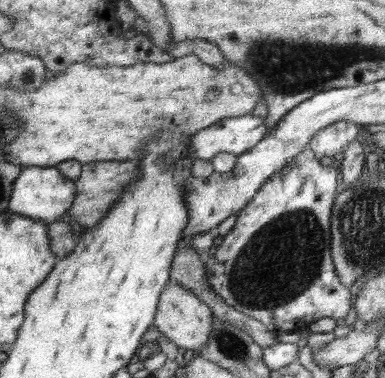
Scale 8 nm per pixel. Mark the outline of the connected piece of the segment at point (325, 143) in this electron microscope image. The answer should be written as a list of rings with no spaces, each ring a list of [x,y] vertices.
[[[340,122],[334,123],[333,126],[326,127],[320,133],[314,136],[314,139],[307,147],[317,159],[323,156],[333,157],[359,138],[361,127],[356,123]]]

